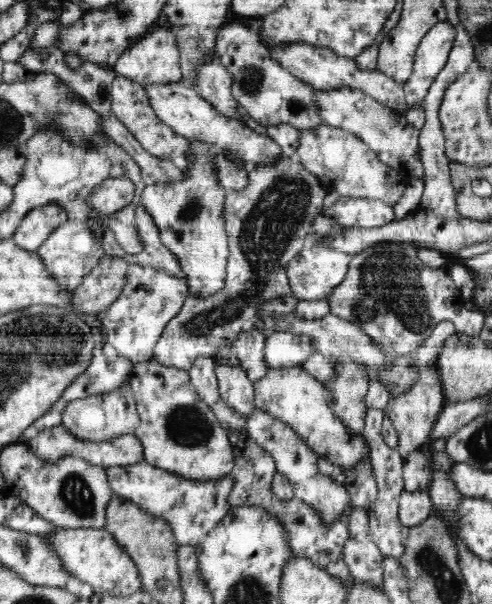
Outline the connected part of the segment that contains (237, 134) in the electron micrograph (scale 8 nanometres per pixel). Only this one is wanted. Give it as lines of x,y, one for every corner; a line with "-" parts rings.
181,81
170,84
145,84
143,85
155,115
173,131
191,140
203,140
215,147
216,151
231,152
246,167
259,164
270,166
274,164
282,153
280,145
271,138
263,137
253,131
239,119
229,119
221,115
208,101
205,101
192,86

